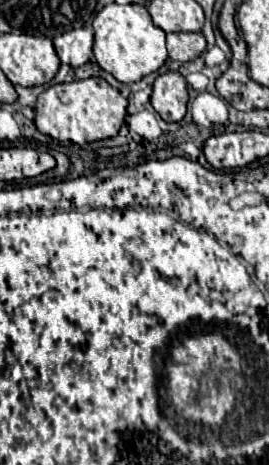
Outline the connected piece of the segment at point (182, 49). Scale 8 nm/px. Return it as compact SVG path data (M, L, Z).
M173 32L167 34L167 50L171 60L189 62L195 60L203 50L207 42L201 32Z

